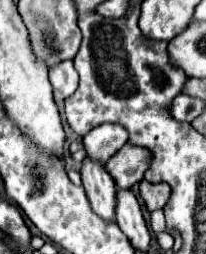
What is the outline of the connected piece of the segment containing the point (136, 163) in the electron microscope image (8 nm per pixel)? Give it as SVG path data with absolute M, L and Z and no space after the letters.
M126 143L106 163L106 171L110 173L110 177L114 179L118 189L130 189L134 183L142 181L142 175L148 169L150 159L152 159L152 155L148 153L148 149L132 147Z

